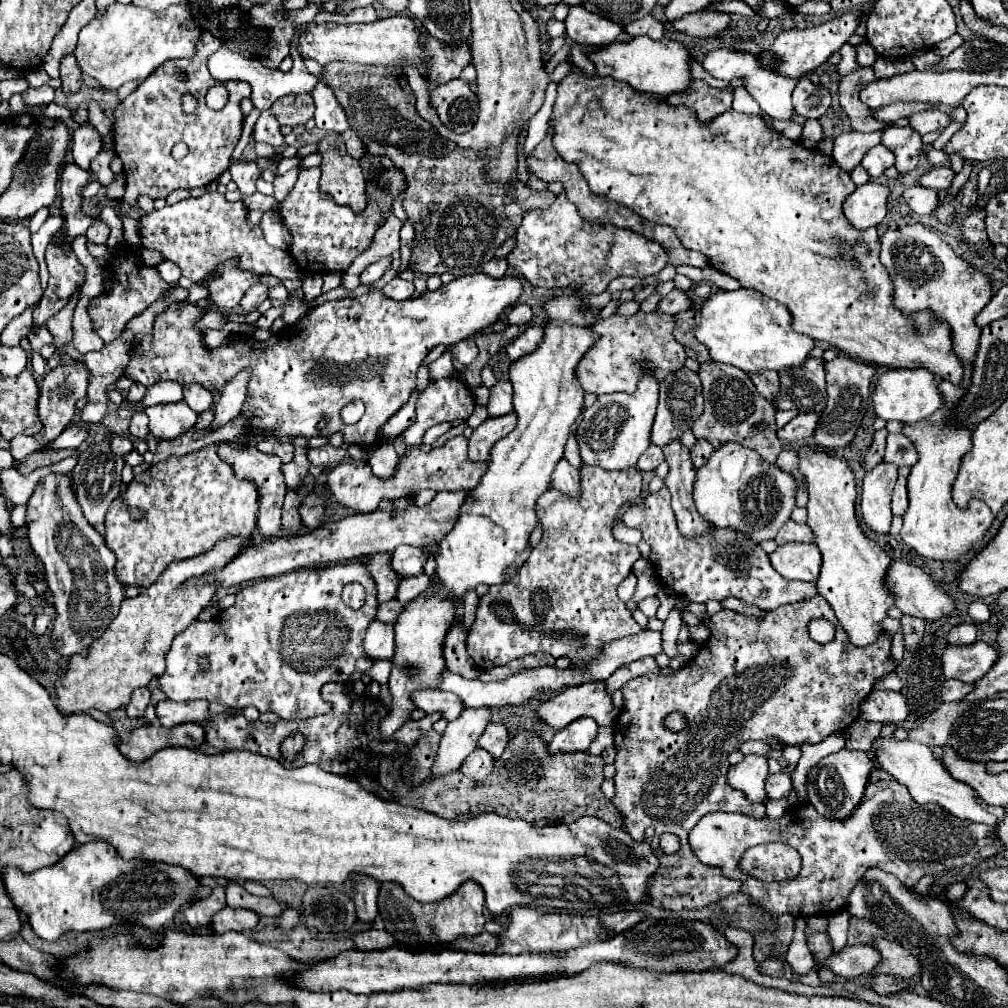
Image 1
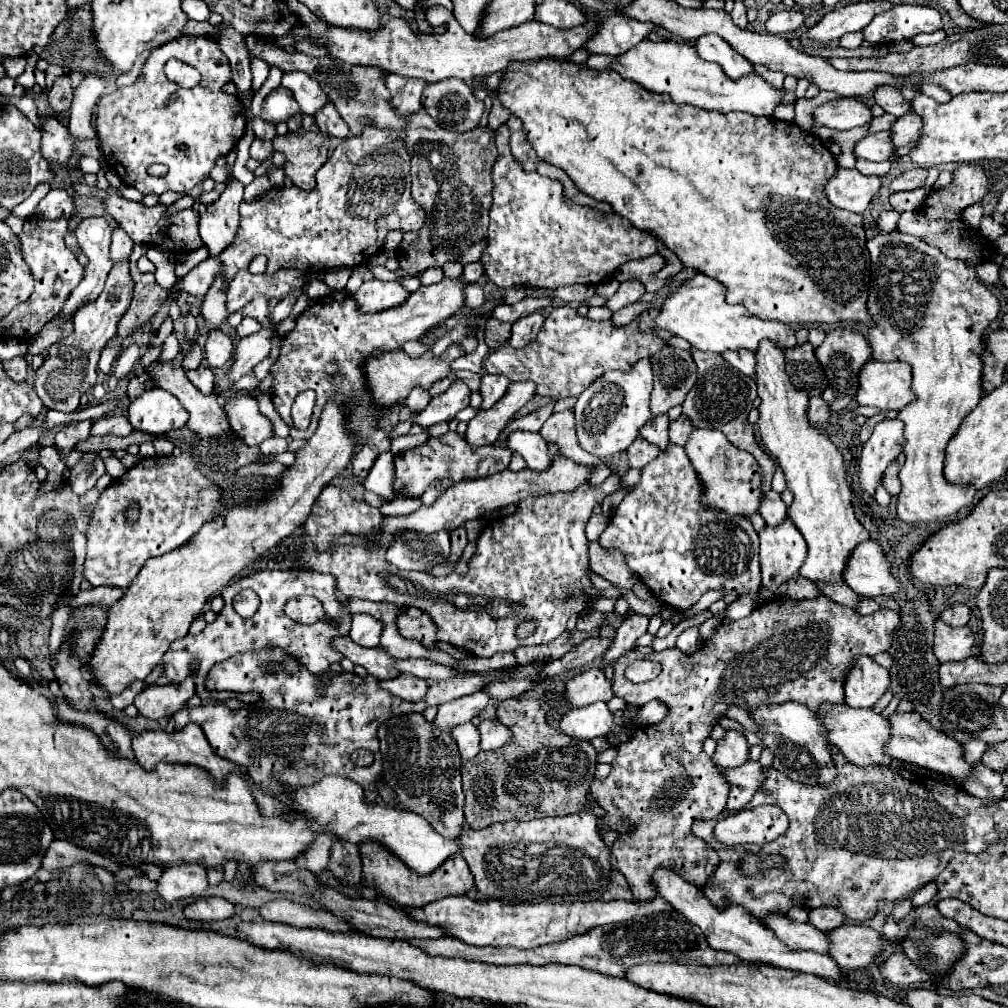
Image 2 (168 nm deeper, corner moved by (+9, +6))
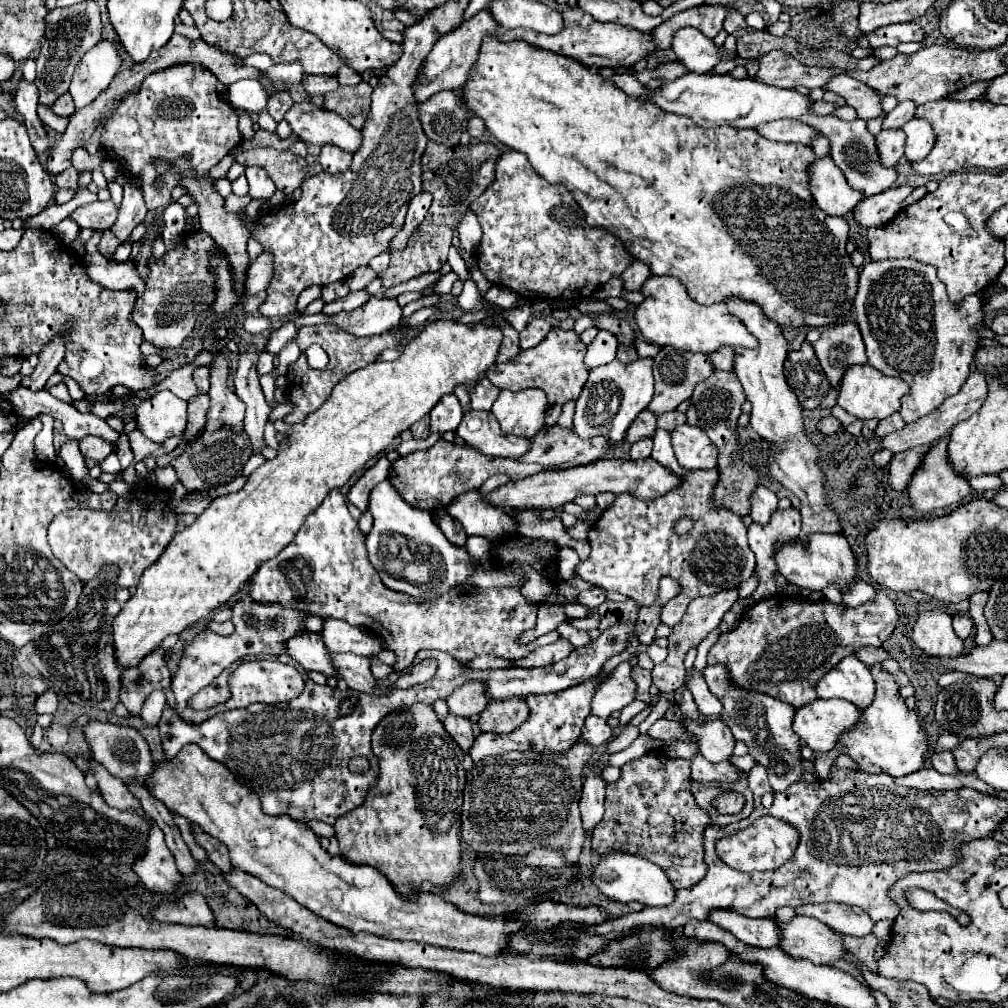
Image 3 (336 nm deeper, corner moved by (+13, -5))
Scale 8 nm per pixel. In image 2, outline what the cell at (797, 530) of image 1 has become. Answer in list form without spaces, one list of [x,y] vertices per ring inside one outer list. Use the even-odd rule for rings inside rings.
[[[770,489],[764,495],[762,505],[760,505],[760,515],[764,517],[764,521],[766,521],[768,527],[776,527],[776,525],[780,525],[780,523],[786,521],[786,517],[788,517],[786,515],[786,505],[782,503],[780,495],[774,489]]]

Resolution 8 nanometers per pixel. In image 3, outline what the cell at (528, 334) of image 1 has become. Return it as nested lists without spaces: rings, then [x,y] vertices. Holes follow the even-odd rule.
[[[542,316],[542,318],[534,318],[522,332],[520,332],[520,348],[528,350],[532,346],[538,346],[546,334],[552,330],[552,324]]]

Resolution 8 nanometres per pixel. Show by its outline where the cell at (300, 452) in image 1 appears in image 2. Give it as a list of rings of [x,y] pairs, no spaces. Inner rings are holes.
[[[274,435],[274,437],[270,437],[268,441],[260,443],[260,451],[262,451],[264,455],[270,455],[270,457],[284,453],[284,451],[286,451],[286,447],[288,447],[286,439],[280,439],[280,437],[276,437],[276,435]]]

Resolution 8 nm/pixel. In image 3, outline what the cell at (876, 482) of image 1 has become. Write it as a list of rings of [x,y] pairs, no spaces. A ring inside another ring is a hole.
[[[974,370],[956,396],[950,396],[948,400],[944,400],[944,404],[940,404],[940,408],[936,408],[936,412],[932,412],[932,414],[928,414],[928,416],[924,416],[924,418],[920,418],[920,420],[916,420],[912,424],[906,424],[906,428],[902,428],[898,432],[892,432],[892,434],[884,436],[882,438],[882,448],[890,450],[892,454],[898,454],[898,452],[904,452],[904,450],[910,450],[910,448],[934,442],[938,438],[944,438],[954,424],[970,418],[976,412],[976,408],[980,408],[984,404],[986,392],[988,392],[988,388],[986,388],[984,374],[978,372],[978,370]]]

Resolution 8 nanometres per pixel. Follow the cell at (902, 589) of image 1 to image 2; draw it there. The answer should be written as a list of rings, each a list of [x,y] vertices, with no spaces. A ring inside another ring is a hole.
[[[864,541],[850,557],[848,571],[844,573],[846,585],[864,597],[878,597],[902,591],[904,585],[892,575],[890,561],[876,541]]]

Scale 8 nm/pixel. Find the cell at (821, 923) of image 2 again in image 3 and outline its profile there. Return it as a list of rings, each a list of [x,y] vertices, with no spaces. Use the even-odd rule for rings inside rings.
[[[804,904],[796,908],[798,916],[810,916],[820,920],[822,924],[828,924],[834,932],[850,934],[850,936],[866,936],[872,932],[874,920],[862,912],[862,908],[856,906],[844,906],[844,904]]]

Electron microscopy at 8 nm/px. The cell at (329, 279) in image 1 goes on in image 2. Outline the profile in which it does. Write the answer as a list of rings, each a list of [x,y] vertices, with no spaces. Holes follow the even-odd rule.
[[[314,277],[314,279],[310,279],[310,285],[308,285],[306,295],[308,295],[308,297],[316,297],[316,299],[320,299],[320,297],[324,297],[328,291],[330,291],[330,287],[324,283],[324,279]]]

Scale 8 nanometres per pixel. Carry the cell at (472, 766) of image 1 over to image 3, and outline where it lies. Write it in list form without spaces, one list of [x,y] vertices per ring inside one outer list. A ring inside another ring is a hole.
[[[448,714],[446,720],[444,720],[444,726],[448,730],[448,734],[460,744],[460,748],[464,752],[470,750],[472,742],[474,742],[474,734],[472,734],[472,724],[468,718],[462,718],[462,716],[452,716]]]

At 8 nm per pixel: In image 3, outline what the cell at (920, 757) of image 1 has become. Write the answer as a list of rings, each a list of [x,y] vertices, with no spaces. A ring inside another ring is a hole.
[[[814,700],[794,710],[792,730],[816,752],[828,752],[836,746],[838,736],[860,720],[856,706],[846,700]]]

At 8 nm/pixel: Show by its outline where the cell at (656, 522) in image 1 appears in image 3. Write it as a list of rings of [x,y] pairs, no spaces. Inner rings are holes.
[[[656,428],[652,458],[672,472],[682,476],[682,486],[654,500],[638,500],[630,494],[618,494],[614,504],[604,510],[598,524],[588,532],[592,548],[588,560],[576,566],[576,574],[604,590],[616,590],[630,596],[640,606],[650,606],[658,598],[658,582],[662,576],[672,576],[680,582],[682,592],[662,608],[662,622],[676,626],[688,604],[700,596],[712,596],[728,590],[752,576],[756,558],[746,540],[746,526],[740,516],[712,506],[712,490],[718,482],[718,468],[684,470],[672,452],[670,432]],[[682,516],[694,520],[694,528],[686,534],[674,534],[674,522]]]

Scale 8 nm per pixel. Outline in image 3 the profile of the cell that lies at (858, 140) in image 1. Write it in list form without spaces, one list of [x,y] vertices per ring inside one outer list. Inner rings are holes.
[[[904,100],[904,102],[898,102],[898,106],[886,114],[884,118],[884,130],[888,128],[902,128],[908,120],[914,118],[914,112],[916,112],[916,104],[912,104],[912,100]]]

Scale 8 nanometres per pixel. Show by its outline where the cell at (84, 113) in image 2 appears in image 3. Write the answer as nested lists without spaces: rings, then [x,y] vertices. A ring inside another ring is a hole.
[[[100,40],[90,48],[80,60],[68,90],[76,108],[84,108],[94,102],[94,98],[110,86],[120,66],[122,58],[110,40]]]

